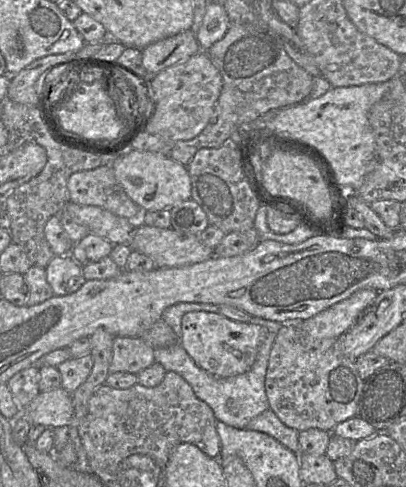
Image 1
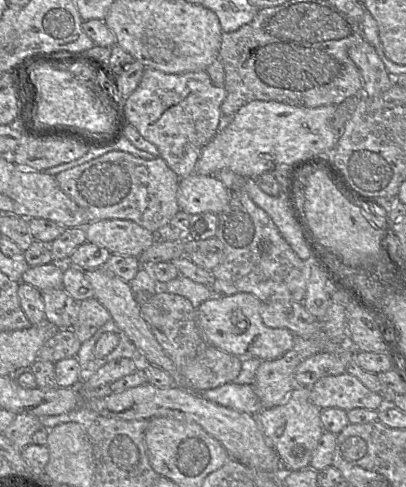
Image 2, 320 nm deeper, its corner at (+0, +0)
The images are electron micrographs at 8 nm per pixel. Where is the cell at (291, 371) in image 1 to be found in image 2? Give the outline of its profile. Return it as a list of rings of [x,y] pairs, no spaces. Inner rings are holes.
[[[347,372],[340,375],[325,376],[317,380],[310,387],[310,401],[320,409],[340,408],[346,412],[355,408],[380,410],[385,405],[379,394],[369,390],[360,380]]]

